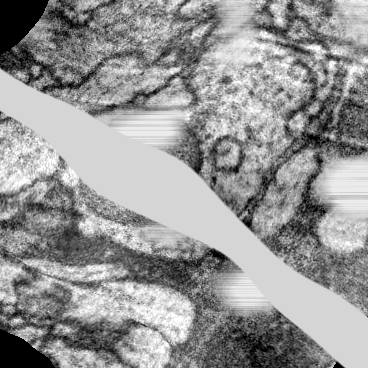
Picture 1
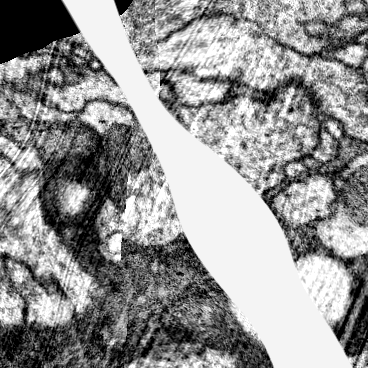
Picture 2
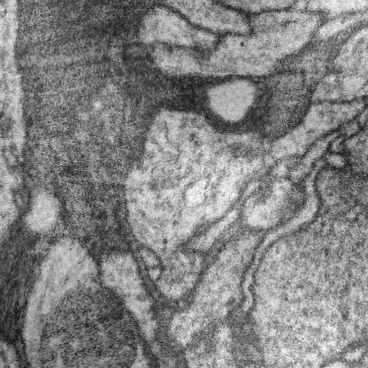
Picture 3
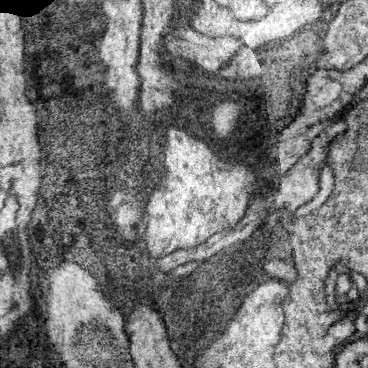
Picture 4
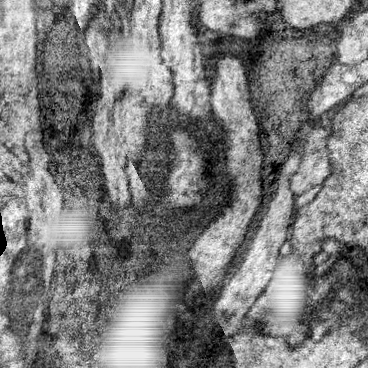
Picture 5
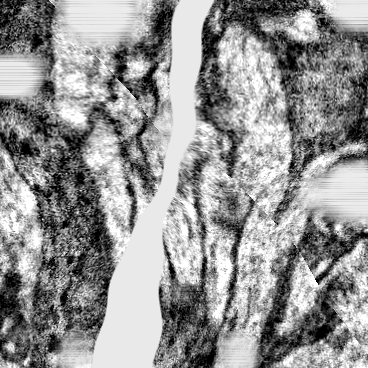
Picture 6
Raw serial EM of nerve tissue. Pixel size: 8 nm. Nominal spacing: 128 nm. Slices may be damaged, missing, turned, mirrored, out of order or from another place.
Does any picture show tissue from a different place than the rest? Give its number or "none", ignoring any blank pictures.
none

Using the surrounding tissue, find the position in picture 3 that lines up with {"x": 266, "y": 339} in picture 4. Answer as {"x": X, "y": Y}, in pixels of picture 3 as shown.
{"x": 259, "y": 331}

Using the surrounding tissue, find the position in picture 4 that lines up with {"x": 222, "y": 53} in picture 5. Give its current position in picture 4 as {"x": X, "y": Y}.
{"x": 237, "y": 94}

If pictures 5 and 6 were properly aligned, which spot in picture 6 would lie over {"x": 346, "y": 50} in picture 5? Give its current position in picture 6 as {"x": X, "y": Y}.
{"x": 367, "y": 53}

